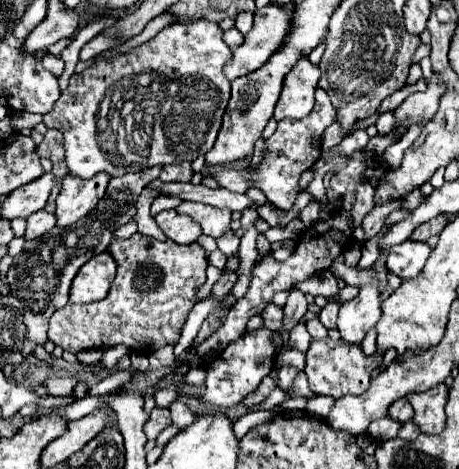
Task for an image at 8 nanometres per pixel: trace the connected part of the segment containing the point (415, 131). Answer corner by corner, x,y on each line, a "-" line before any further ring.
418,124
410,127
400,141
394,143
385,150
383,157
388,167
396,169
400,166
406,150
410,148
418,136
420,136
423,128
424,126

